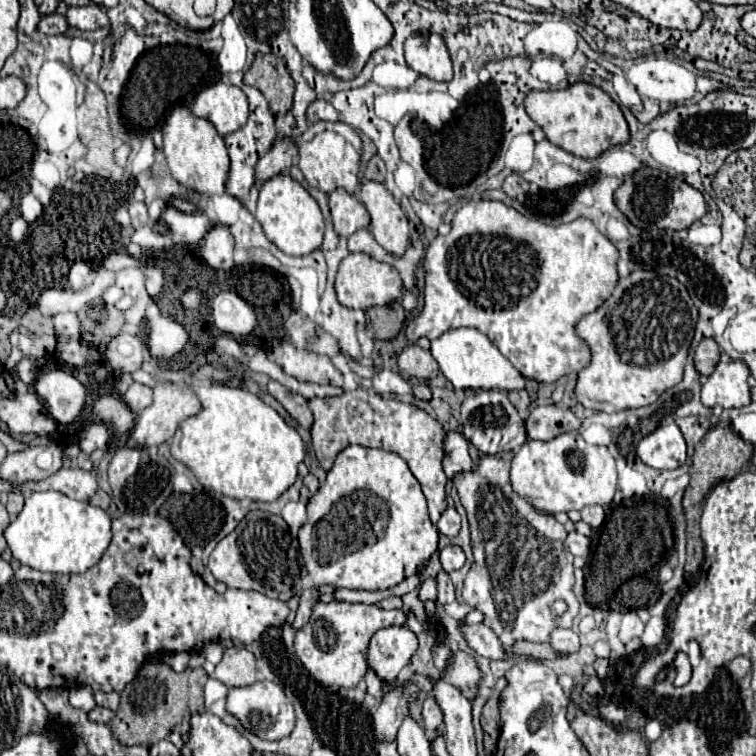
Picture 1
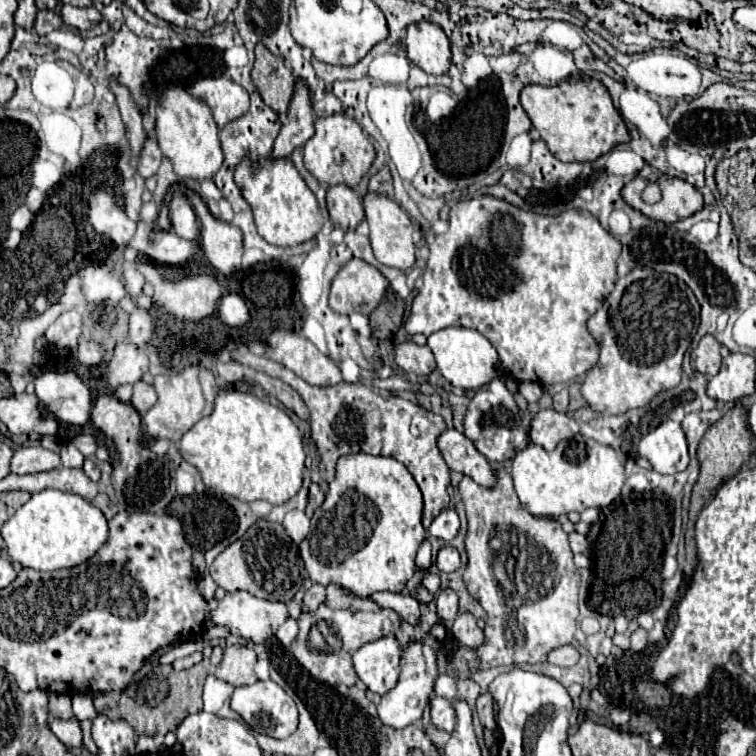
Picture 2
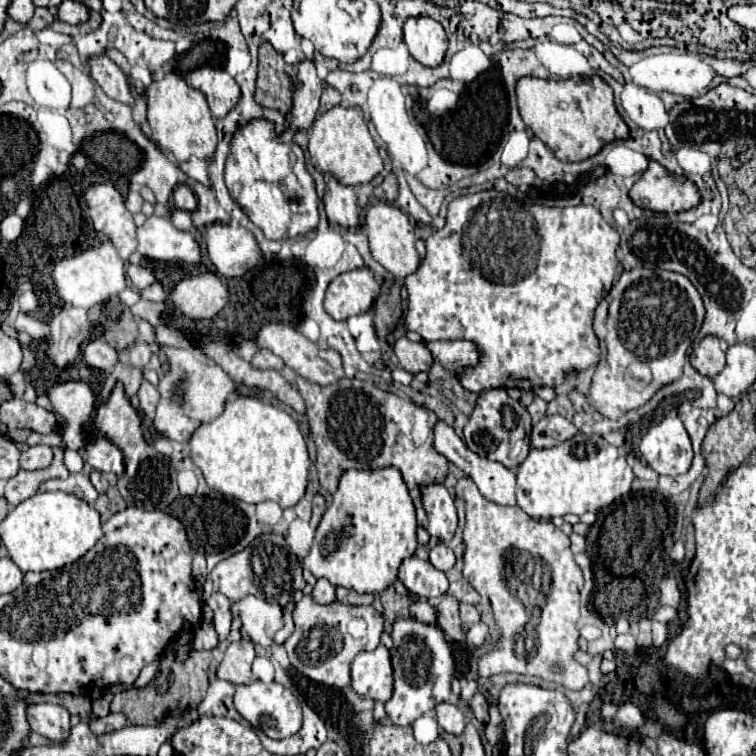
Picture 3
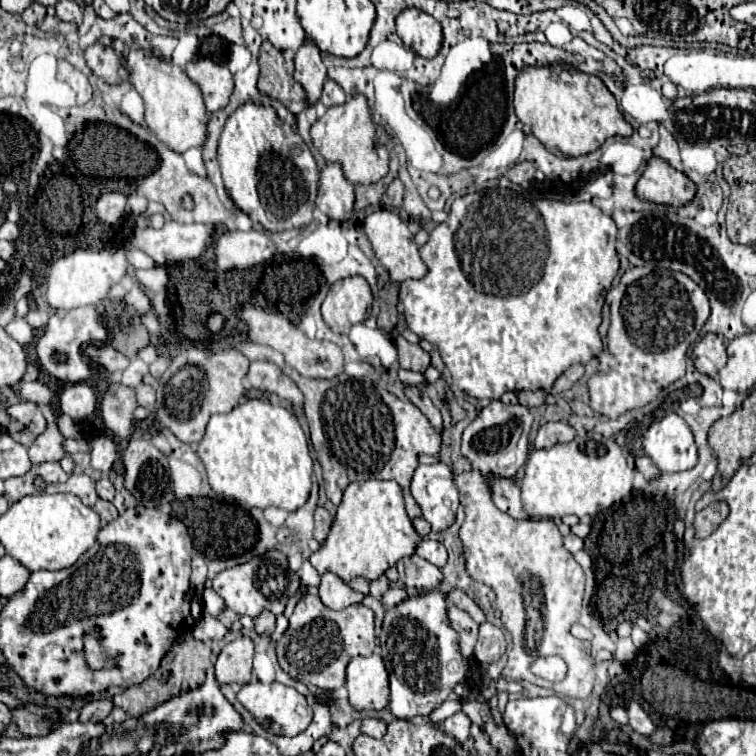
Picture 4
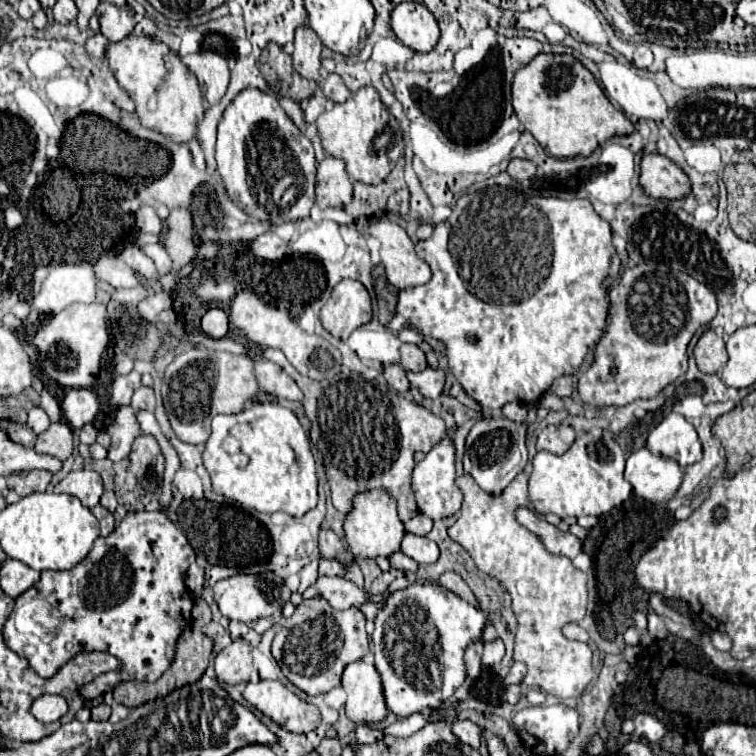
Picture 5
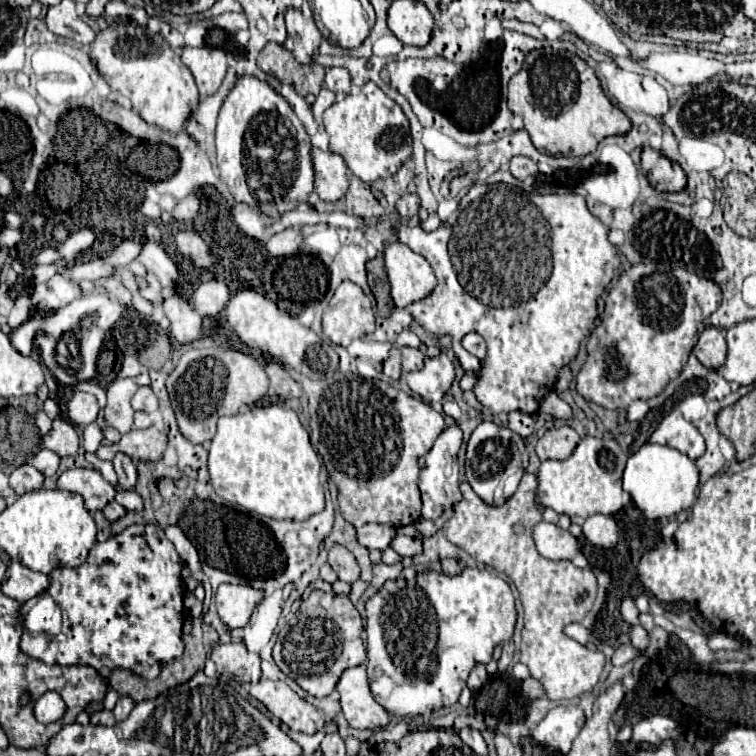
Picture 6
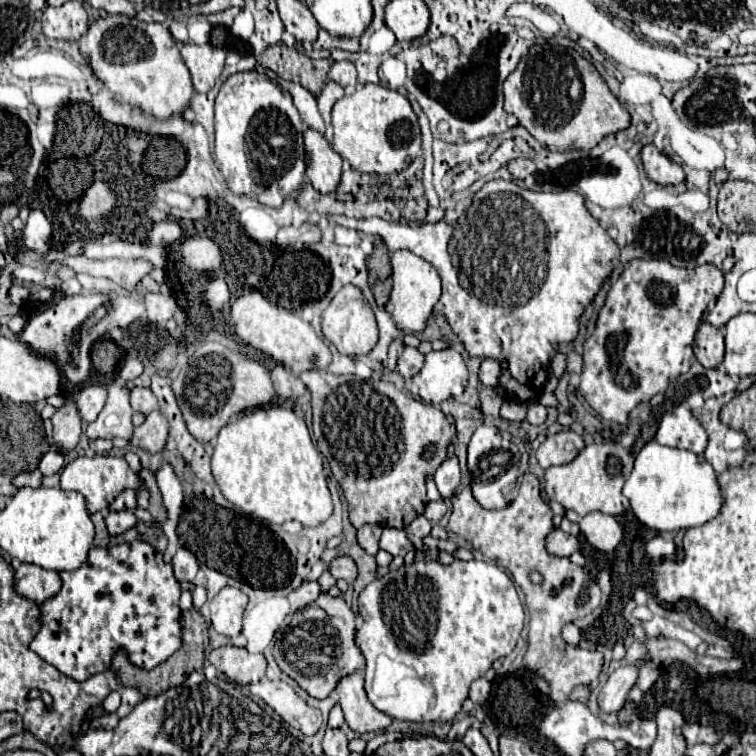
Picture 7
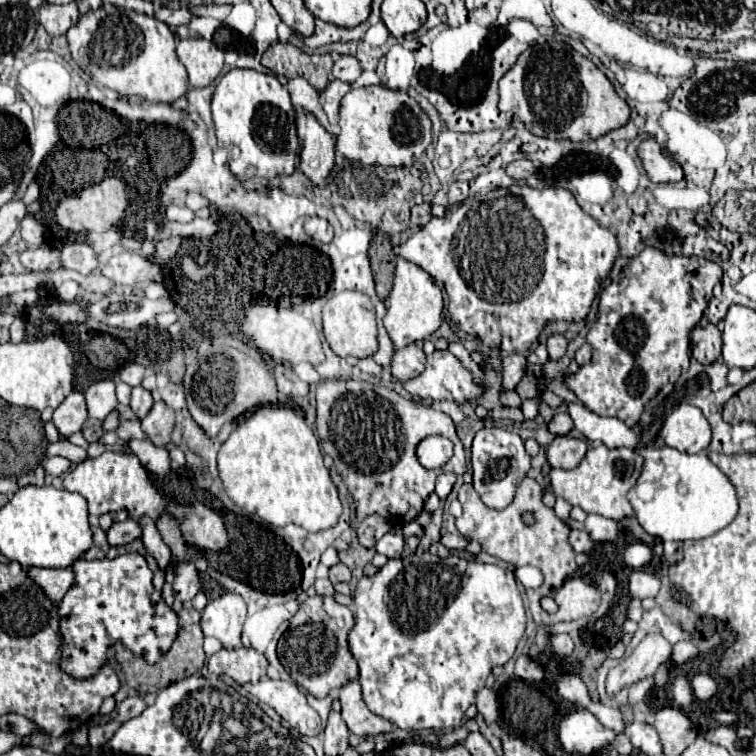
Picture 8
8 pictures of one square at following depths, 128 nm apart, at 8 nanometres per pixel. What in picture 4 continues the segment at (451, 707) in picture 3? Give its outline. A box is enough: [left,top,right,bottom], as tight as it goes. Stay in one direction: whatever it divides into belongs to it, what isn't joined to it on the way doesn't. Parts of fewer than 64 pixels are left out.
[442,712,472,742]

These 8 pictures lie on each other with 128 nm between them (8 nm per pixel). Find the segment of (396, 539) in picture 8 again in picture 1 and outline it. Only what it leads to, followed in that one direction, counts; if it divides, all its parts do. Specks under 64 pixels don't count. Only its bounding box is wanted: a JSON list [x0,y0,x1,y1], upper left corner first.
[440,546,466,572]

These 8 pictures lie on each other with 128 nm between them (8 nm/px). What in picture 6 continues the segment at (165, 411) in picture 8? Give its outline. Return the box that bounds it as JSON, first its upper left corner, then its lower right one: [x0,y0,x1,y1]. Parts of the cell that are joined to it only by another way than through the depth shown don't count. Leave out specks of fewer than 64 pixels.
[96,426,168,462]

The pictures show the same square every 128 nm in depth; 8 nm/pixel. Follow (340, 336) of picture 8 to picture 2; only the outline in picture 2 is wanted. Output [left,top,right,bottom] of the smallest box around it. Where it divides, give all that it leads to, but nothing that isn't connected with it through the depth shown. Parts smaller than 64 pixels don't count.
[330,258,390,314]

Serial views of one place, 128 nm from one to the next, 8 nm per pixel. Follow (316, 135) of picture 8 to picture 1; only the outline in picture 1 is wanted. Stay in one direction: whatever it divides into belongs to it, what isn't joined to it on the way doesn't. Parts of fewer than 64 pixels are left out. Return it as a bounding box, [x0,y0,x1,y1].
[330,190,370,238]

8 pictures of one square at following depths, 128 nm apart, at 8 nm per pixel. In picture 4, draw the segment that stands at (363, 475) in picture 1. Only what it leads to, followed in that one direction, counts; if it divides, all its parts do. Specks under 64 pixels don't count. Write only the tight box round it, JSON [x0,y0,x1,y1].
[310,480,420,582]

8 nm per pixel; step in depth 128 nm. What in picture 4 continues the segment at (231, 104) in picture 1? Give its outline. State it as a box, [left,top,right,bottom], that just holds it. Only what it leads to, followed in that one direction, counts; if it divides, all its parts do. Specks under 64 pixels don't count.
[186,58,234,112]

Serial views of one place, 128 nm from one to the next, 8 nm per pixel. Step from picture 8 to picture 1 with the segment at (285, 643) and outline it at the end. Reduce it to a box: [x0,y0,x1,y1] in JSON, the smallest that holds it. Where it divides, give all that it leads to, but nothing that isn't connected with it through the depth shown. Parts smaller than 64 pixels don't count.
[294,602,406,688]

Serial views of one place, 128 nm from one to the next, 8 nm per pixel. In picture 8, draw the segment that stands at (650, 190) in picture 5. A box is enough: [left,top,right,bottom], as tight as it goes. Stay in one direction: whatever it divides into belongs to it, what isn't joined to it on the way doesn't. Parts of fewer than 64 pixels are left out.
[638,138,684,182]

